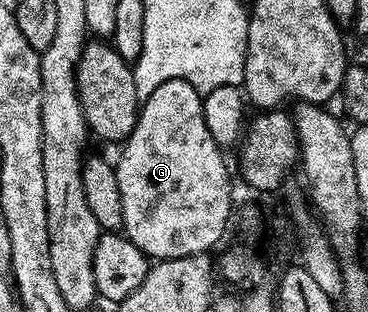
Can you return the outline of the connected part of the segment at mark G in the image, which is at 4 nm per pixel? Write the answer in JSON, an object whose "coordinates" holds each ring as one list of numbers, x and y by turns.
{"coordinates":[[187,80,160,82,160,86,151,89,149,98,141,101,136,126,116,159,114,173,124,206,124,235,154,262,209,253,209,248,216,247,225,234,230,220,230,172,222,157,223,149,209,133,203,97]]}

